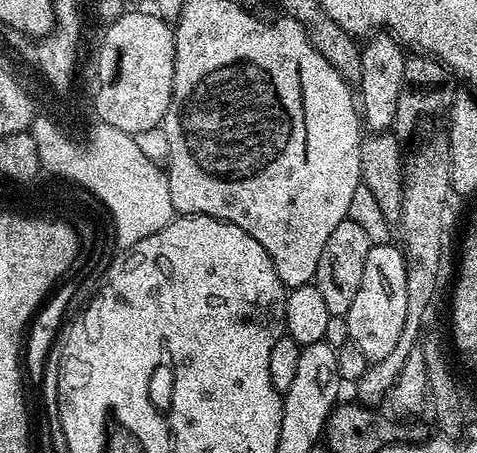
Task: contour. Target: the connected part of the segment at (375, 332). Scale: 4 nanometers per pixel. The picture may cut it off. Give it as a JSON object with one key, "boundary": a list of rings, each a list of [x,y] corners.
{"boundary":[[[398,244],[372,245],[369,255],[365,259],[365,271],[361,274],[361,288],[353,298],[353,307],[349,307],[345,318],[347,324],[346,336],[361,352],[367,356],[368,362],[380,361],[393,351],[397,339],[401,339],[401,331],[406,323],[406,263],[402,248]]]}

